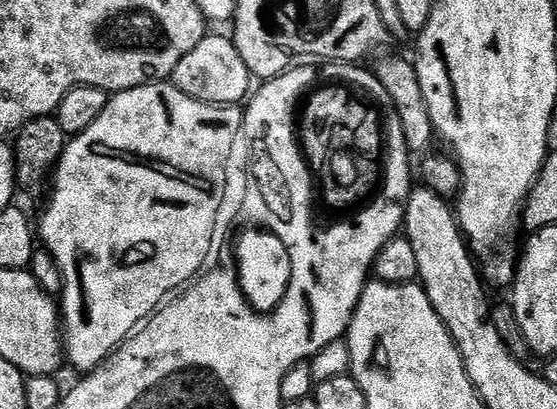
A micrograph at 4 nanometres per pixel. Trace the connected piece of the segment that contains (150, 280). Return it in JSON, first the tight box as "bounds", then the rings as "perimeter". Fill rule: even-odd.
{"bounds":[36,128,214,372],"perimeter":[[[87,128],[90,132],[80,132],[73,135],[63,147],[61,155],[53,167],[52,178],[54,176],[54,195],[50,198],[50,203],[46,206],[46,211],[42,214],[42,223],[37,223],[36,230],[40,235],[41,245],[47,254],[53,259],[60,275],[60,295],[62,294],[62,306],[60,302],[60,318],[64,323],[64,358],[67,358],[76,369],[81,372],[89,372],[102,365],[127,338],[131,337],[154,314],[162,305],[163,295],[170,286],[178,286],[186,274],[194,274],[194,266],[202,262],[202,254],[206,254],[206,246],[210,246],[210,226],[214,226],[214,202],[206,194],[194,194],[196,190],[190,186],[180,184],[180,180],[174,182],[164,182],[156,174],[156,166],[150,164],[140,164],[142,158],[138,154],[114,154],[110,146],[98,146],[94,142],[94,134],[98,130]]]}

